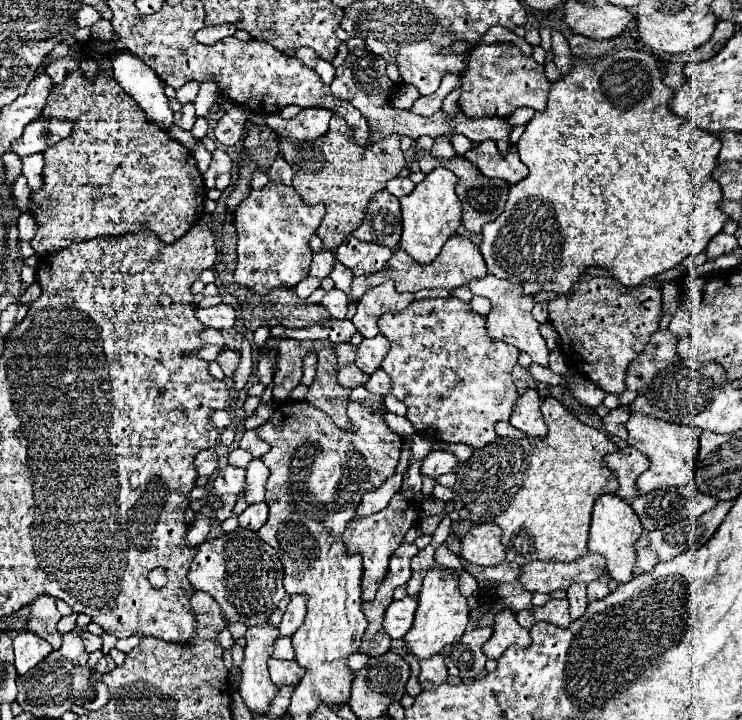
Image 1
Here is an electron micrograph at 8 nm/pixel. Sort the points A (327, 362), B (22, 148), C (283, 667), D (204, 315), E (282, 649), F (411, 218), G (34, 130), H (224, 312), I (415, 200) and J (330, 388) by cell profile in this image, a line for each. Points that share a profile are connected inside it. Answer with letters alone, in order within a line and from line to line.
A J
B G
C
D H
E
F I

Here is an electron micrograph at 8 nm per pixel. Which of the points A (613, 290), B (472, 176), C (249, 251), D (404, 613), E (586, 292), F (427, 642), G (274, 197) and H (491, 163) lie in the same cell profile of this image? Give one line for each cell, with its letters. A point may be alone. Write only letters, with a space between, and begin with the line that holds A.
A E
B
C G
D
F
H

